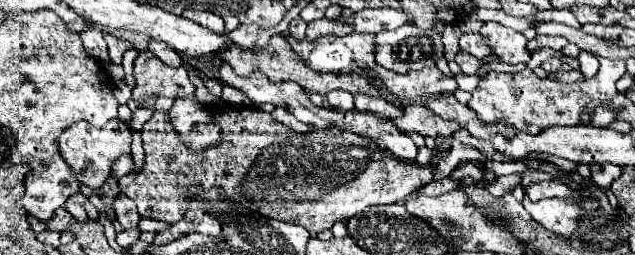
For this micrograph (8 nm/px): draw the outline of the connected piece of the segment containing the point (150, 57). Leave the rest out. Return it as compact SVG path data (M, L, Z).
M142 50L134 60L136 87L132 99L141 99L141 92L157 92L160 96L194 96L194 86L184 68L174 68L160 62L152 52Z

